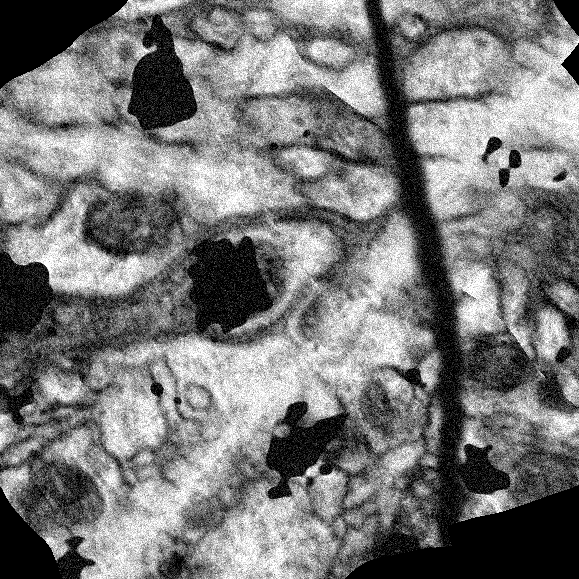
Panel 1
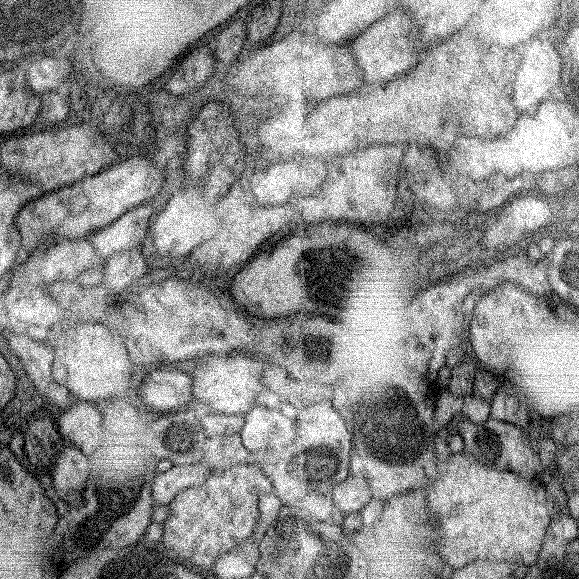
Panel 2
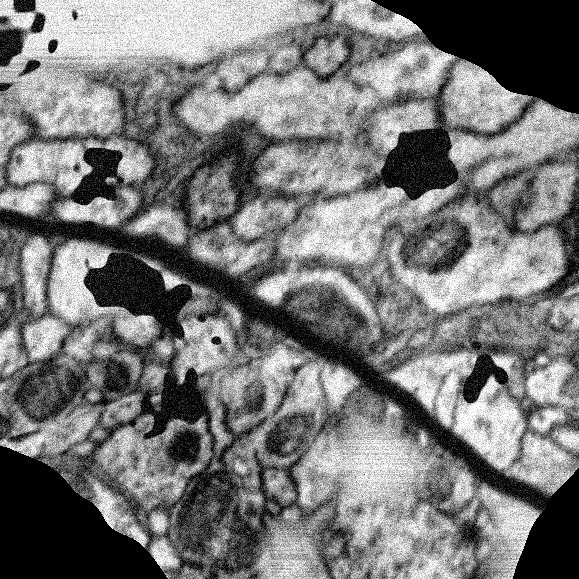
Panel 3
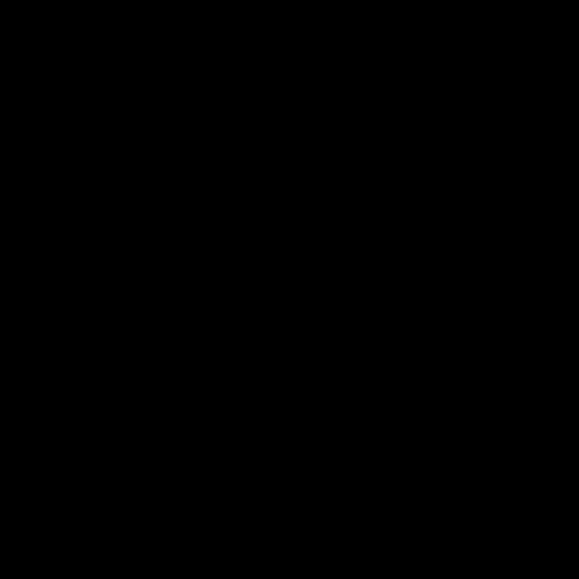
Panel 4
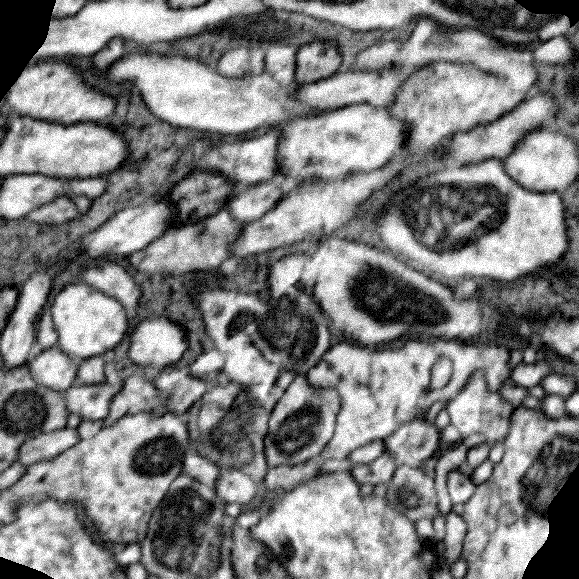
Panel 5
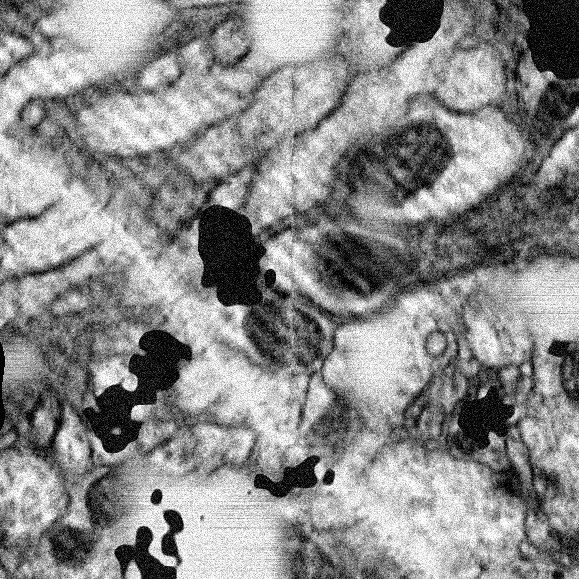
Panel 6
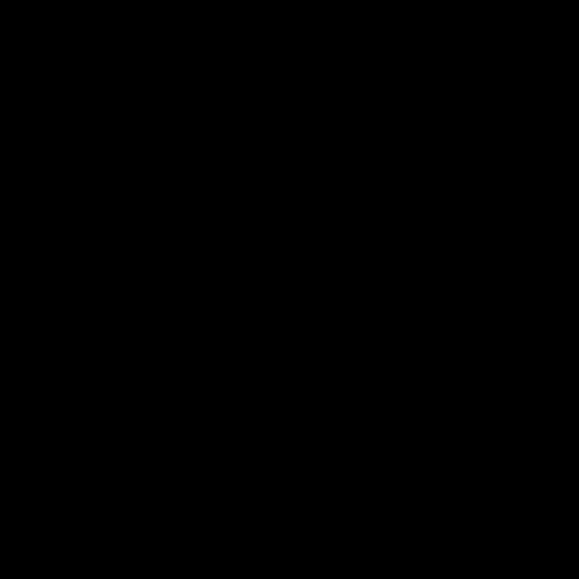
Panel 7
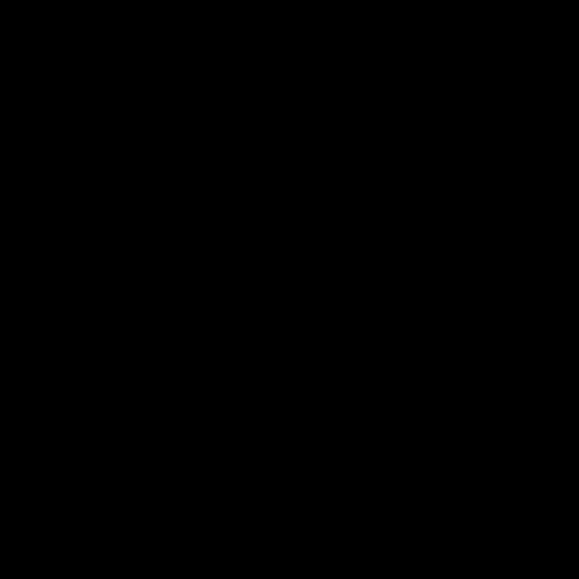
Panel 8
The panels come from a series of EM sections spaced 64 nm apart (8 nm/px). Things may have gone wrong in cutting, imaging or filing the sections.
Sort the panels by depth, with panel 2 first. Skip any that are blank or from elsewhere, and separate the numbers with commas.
2, 3, 1, 6, 5

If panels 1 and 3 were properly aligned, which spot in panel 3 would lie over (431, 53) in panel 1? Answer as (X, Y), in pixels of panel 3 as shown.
(82, 90)

